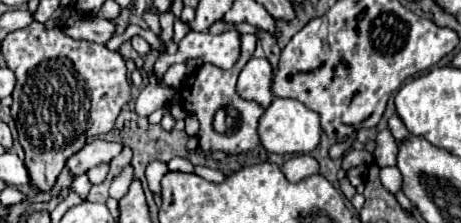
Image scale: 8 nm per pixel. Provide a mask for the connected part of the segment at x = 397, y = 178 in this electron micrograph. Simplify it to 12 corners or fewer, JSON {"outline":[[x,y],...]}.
{"outline":[[383,167],[379,177],[383,187],[397,195],[402,175],[397,167]]}

